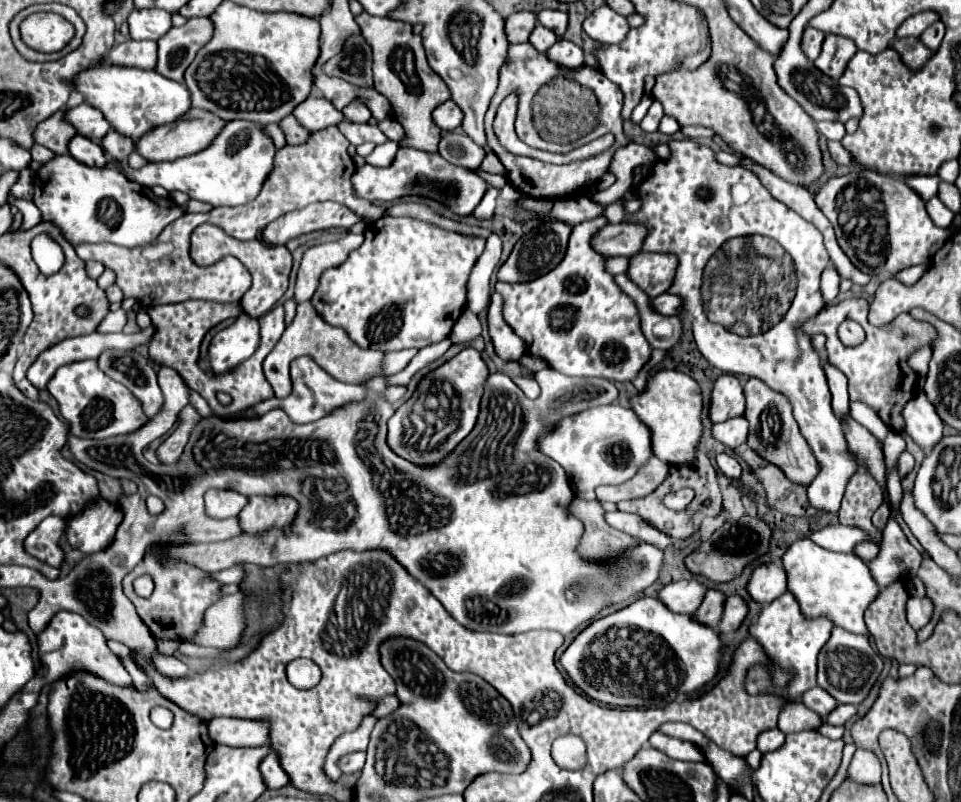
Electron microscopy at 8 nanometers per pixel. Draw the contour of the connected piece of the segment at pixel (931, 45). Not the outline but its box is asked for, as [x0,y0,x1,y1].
[920,21,944,51]

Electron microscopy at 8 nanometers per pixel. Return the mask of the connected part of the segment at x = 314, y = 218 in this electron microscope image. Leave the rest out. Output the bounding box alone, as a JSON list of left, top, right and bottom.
[262,203,362,245]

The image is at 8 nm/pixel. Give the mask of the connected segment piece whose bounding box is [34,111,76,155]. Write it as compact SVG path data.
M62 111L54 113L46 121L38 123L34 131L34 143L50 143L50 149L54 153L68 153L68 141L76 135L74 127L62 121Z

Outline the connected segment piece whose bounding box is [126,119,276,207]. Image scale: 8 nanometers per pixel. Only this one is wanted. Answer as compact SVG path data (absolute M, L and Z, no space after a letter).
M236 119L236 121L228 121L206 149L188 157L180 157L176 161L146 163L138 171L126 167L126 175L128 179L134 179L146 187L160 185L166 191L184 191L190 195L190 199L210 203L212 207L220 207L220 205L236 207L256 199L264 181L272 173L274 153L276 153L274 141L264 131L262 125L254 121Z

